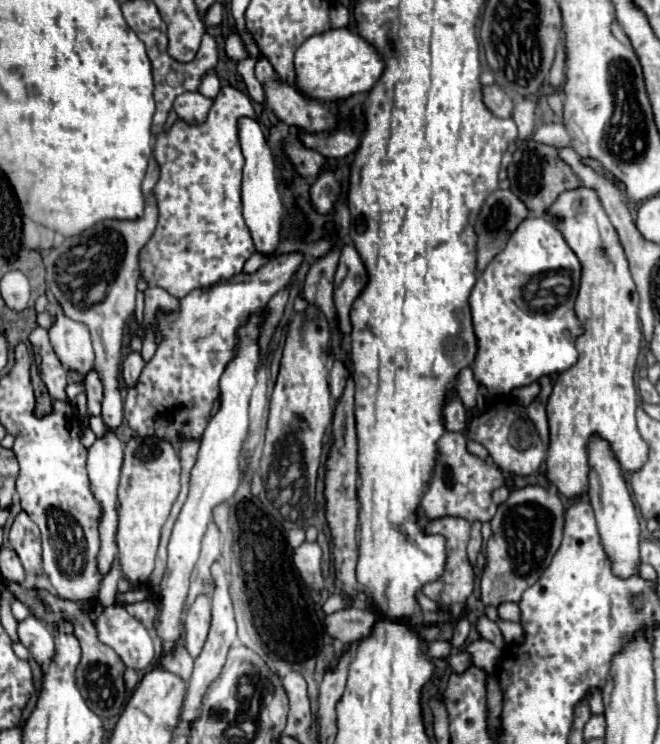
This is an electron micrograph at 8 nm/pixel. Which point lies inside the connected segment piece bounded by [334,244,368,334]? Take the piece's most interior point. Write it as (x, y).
(351, 277)

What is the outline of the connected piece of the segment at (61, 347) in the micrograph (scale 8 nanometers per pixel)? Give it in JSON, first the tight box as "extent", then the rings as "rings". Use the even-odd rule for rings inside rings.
{"extent":[48,304,94,376],"rings":[[[50,304],[48,312],[56,318],[50,328],[50,342],[56,356],[60,358],[64,370],[78,372],[86,376],[94,368],[94,350],[90,340],[90,330],[82,322],[66,318],[58,304]]]}

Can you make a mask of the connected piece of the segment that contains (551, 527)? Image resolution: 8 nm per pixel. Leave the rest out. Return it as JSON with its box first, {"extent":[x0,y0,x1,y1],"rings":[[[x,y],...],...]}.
{"extent":[482,486,564,606],"rings":[[[524,486],[512,490],[508,500],[498,506],[492,518],[492,536],[486,542],[486,568],[482,574],[484,606],[518,602],[522,592],[532,586],[552,562],[562,540],[564,502],[556,492],[542,486]]]}

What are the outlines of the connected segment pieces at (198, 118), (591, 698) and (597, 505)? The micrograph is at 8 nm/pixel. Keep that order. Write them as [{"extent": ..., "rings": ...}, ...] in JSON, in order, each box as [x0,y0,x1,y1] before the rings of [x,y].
[{"extent":[174,92,214,124],"rings":[[[184,92],[174,100],[174,110],[180,120],[184,120],[188,124],[202,124],[206,120],[212,104],[214,104],[214,100],[200,92]]]},{"extent":[588,688,604,714],"rings":[[[592,688],[588,692],[588,702],[590,702],[590,708],[592,708],[592,714],[602,714],[604,712],[604,706],[602,706],[602,692],[598,688]]]},{"extent":[588,434,640,578],"rings":[[[594,434],[588,442],[588,464],[588,498],[596,514],[600,540],[606,556],[610,558],[612,572],[618,578],[636,576],[640,574],[640,524],[638,510],[626,482],[626,472],[622,470],[616,454],[612,452],[612,446],[598,434]]]}]

